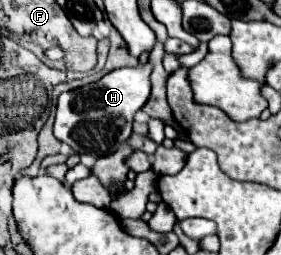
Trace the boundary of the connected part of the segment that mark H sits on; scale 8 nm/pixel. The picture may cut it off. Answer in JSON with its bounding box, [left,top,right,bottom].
[54,63,150,155]

